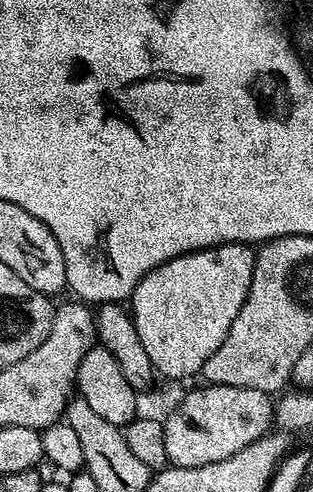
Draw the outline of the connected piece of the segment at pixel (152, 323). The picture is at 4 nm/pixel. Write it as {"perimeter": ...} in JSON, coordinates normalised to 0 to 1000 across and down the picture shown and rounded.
{"perimeter":[[[802,496],[696,498],[687,506],[639,506],[626,514],[543,526],[492,543],[492,551],[447,569],[415,606],[415,634],[441,665],[441,683],[479,722],[479,738],[514,768],[553,766],[575,774],[623,758],[629,764],[649,752],[658,730],[709,705],[709,689],[722,689],[748,648],[760,648],[760,632],[786,616],[815,533],[818,506]]]}

